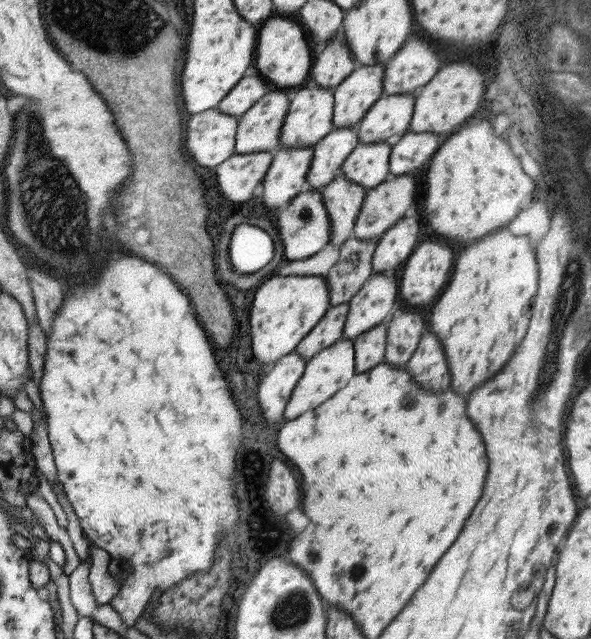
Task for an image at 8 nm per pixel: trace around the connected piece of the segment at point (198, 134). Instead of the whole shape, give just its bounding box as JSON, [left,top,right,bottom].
[185,107,238,167]

